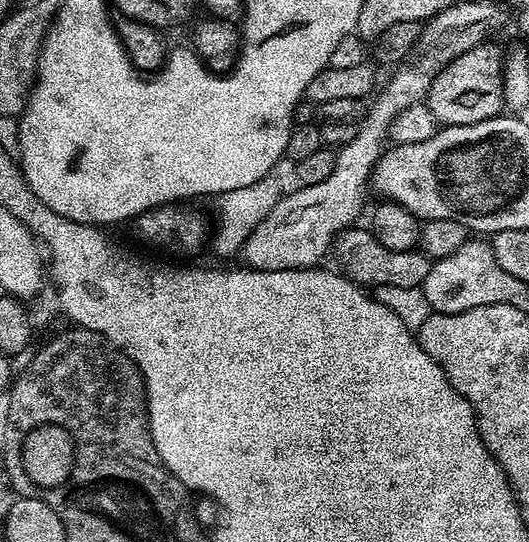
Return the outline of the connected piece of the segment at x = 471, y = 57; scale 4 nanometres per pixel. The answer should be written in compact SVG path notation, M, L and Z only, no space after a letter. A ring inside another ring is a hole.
M483 41L458 55L449 65L434 76L432 85L426 90L425 104L432 109L439 124L472 125L476 121L494 119L503 114L502 93L504 50L498 43Z

